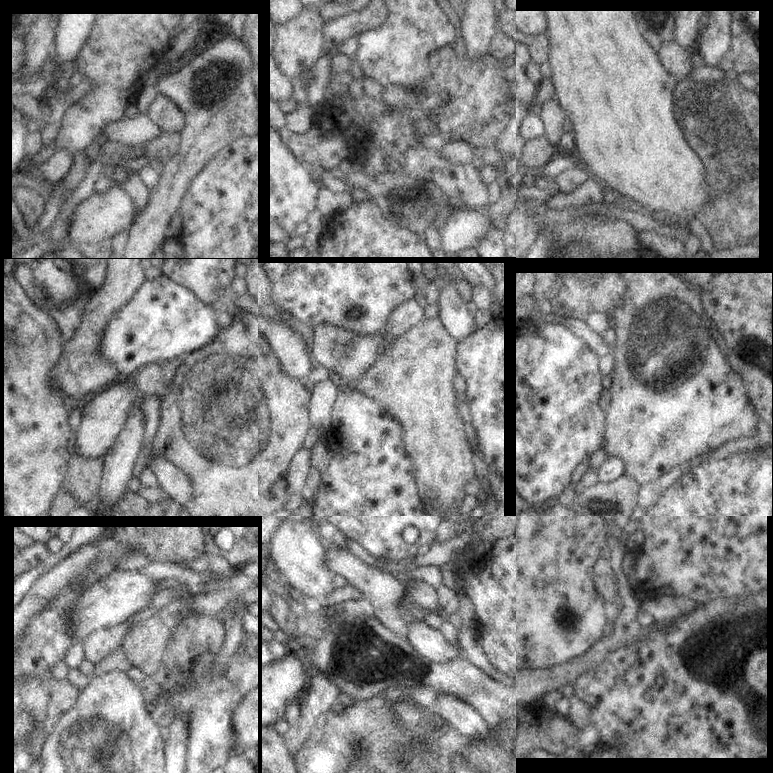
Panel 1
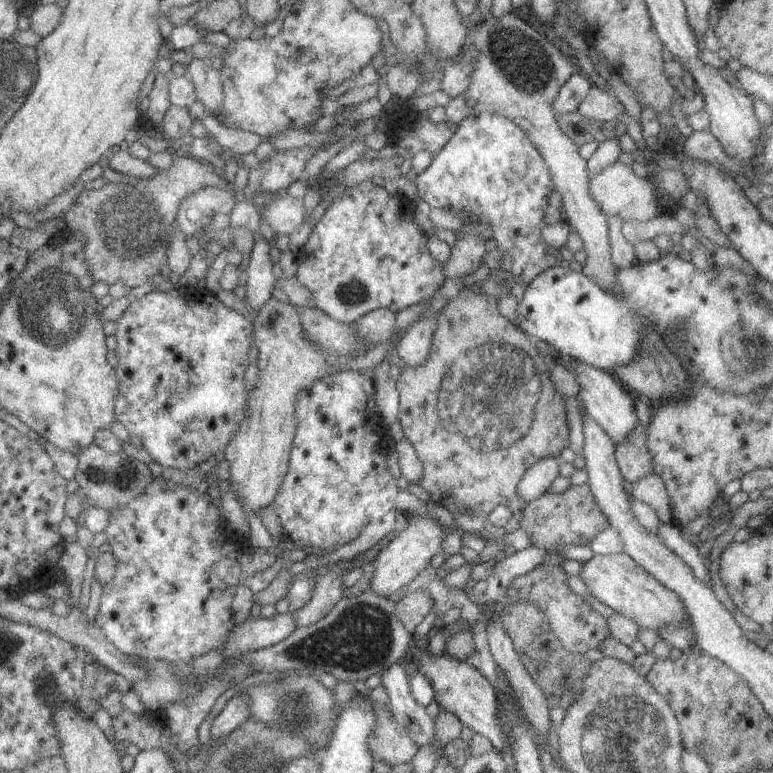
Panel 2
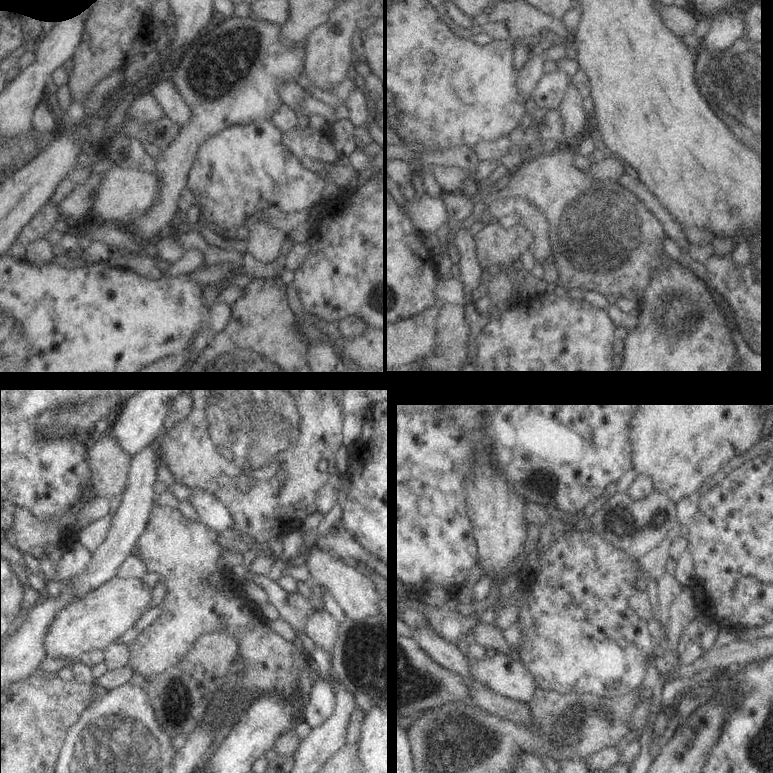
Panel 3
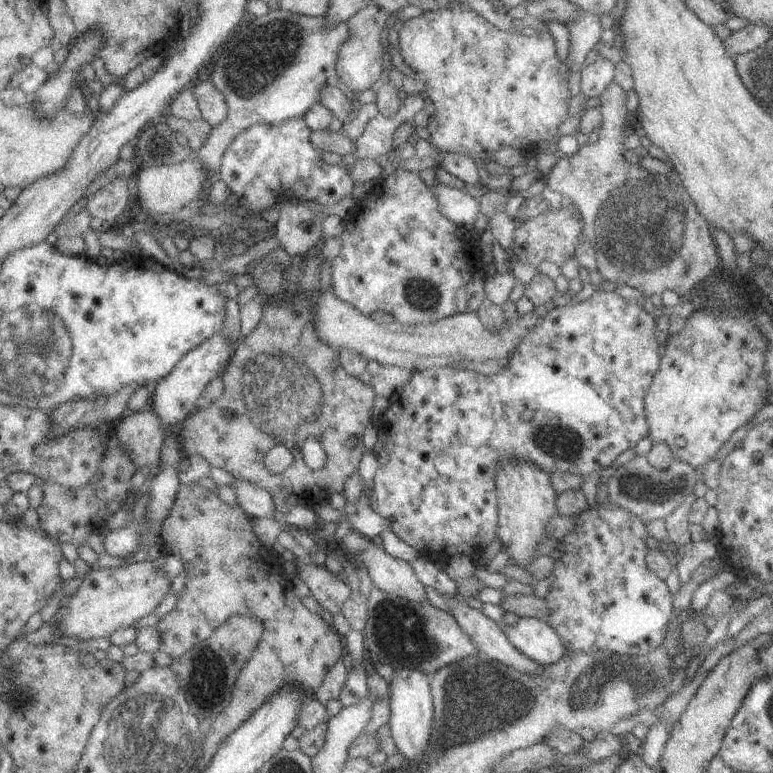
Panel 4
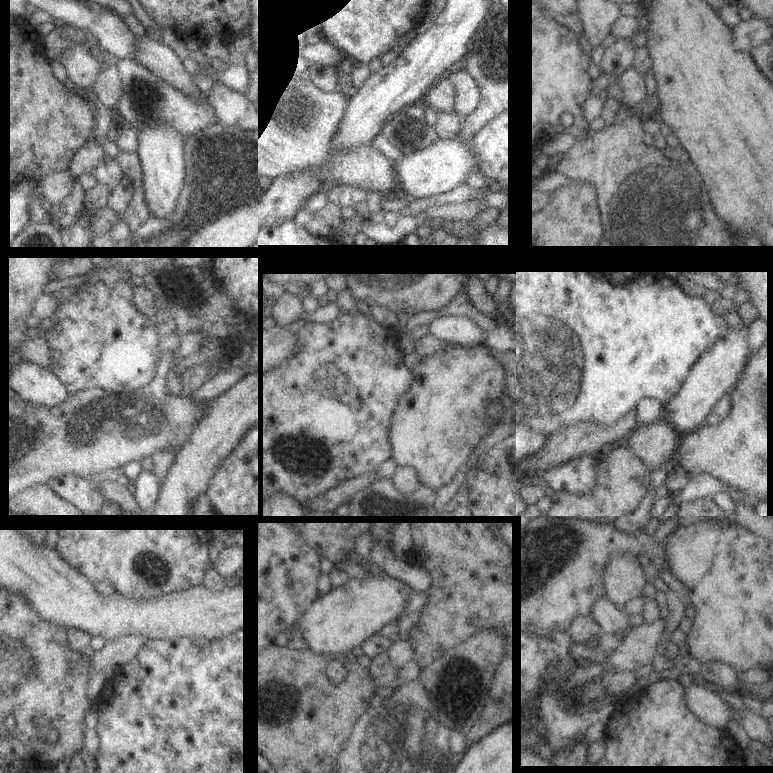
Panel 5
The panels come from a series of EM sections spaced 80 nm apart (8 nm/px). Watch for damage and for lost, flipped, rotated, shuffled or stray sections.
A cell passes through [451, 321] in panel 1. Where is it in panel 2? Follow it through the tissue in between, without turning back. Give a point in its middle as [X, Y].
[258, 290]

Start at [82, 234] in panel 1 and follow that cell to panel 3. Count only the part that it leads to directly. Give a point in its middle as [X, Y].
[124, 195]

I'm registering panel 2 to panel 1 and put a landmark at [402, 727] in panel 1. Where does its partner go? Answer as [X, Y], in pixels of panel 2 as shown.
[310, 711]

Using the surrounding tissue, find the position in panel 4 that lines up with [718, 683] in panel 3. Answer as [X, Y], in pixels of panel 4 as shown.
[740, 643]

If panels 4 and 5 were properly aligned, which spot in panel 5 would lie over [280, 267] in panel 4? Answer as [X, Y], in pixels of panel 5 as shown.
[7, 539]

